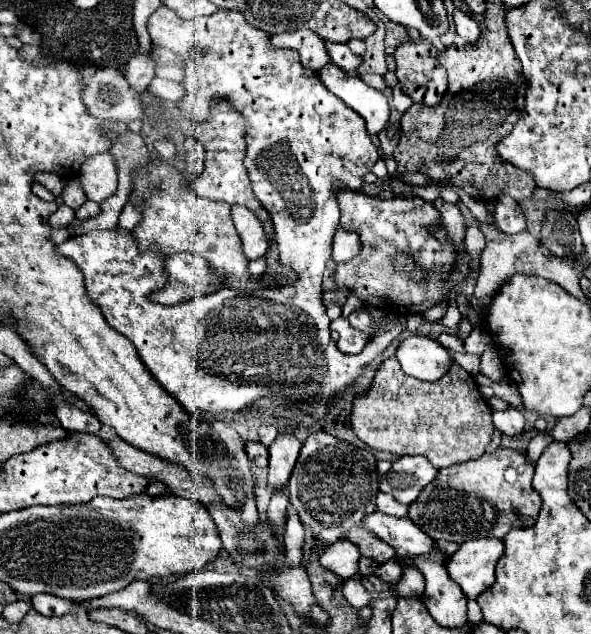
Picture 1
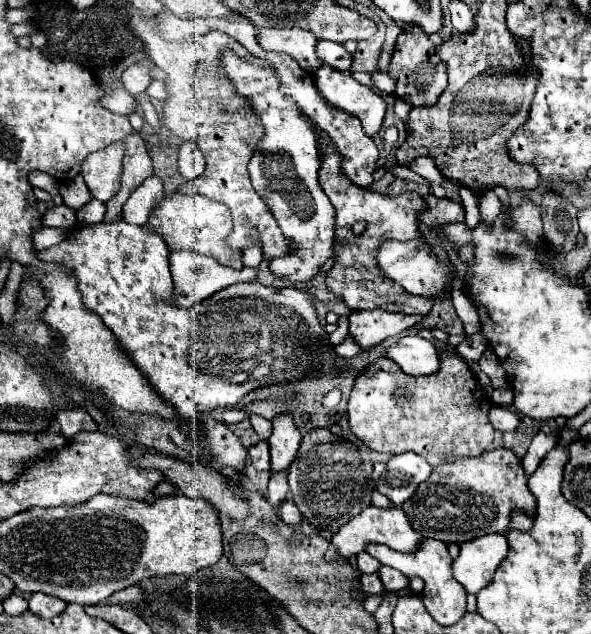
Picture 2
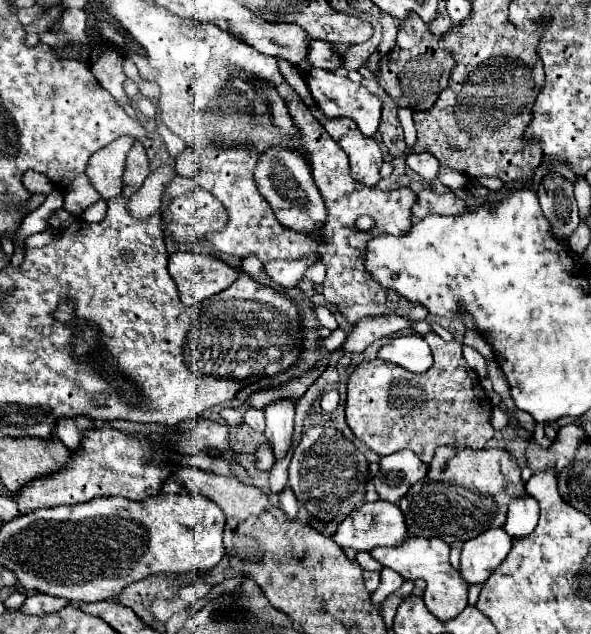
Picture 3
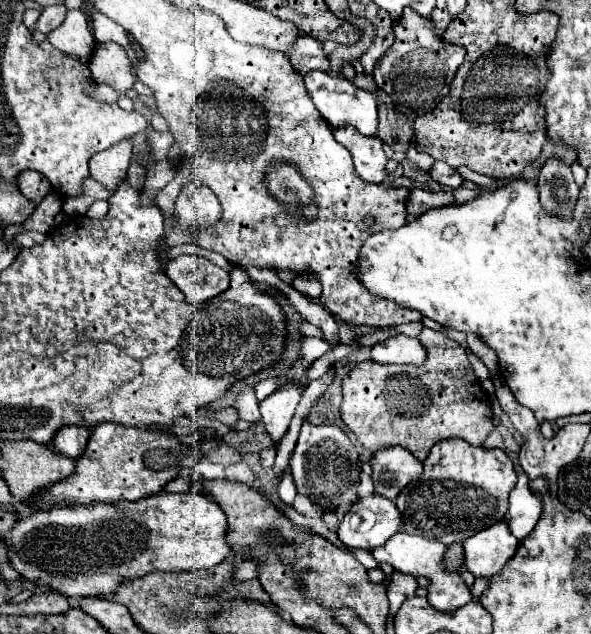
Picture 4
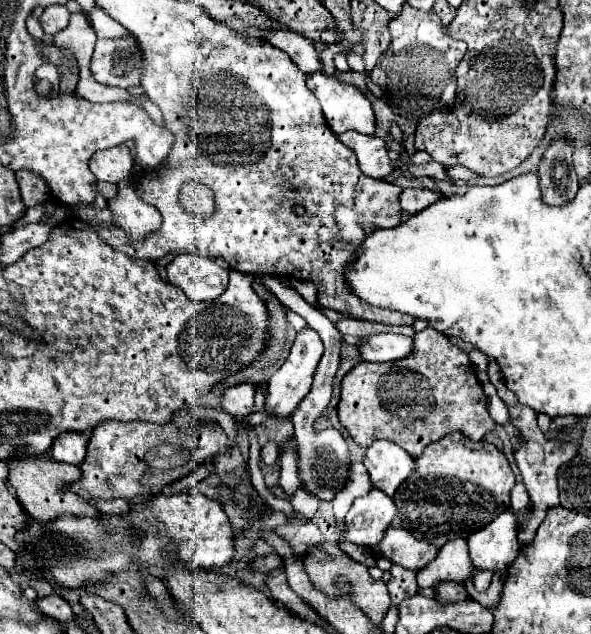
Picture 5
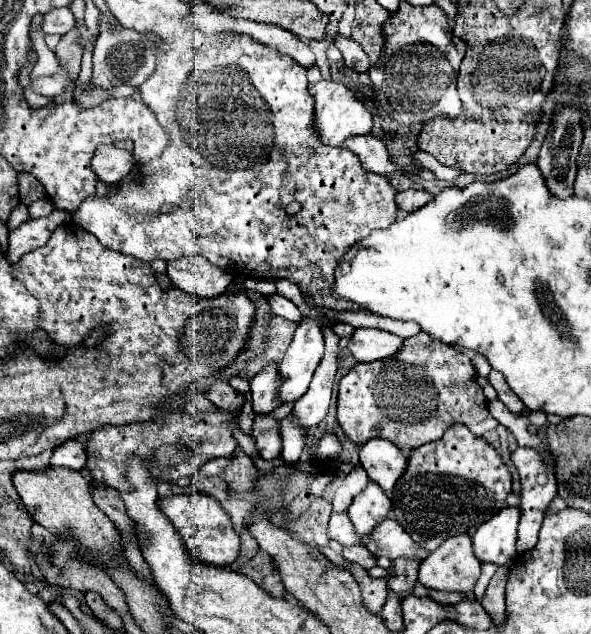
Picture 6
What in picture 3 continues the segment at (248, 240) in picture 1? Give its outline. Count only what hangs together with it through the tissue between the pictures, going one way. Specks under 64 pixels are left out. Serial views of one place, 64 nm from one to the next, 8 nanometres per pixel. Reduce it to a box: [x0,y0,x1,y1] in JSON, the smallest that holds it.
[242,256,264,276]

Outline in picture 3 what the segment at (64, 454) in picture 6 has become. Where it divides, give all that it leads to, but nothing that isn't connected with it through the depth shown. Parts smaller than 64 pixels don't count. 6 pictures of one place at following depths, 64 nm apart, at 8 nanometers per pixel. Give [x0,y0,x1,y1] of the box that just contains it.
[56,416,94,452]

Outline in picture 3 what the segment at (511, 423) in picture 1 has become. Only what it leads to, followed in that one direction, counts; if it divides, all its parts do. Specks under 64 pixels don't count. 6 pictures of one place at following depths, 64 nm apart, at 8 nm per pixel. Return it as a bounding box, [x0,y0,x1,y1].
[492,406,508,430]

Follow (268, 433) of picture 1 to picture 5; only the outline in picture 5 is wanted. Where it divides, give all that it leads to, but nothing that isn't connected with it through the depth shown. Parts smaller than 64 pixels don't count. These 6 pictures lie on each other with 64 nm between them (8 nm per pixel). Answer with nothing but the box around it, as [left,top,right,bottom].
[222,382,254,420]

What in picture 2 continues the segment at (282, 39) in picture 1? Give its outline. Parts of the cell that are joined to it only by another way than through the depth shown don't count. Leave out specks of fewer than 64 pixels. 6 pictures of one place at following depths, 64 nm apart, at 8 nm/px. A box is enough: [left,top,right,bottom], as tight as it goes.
[252,24,320,72]

